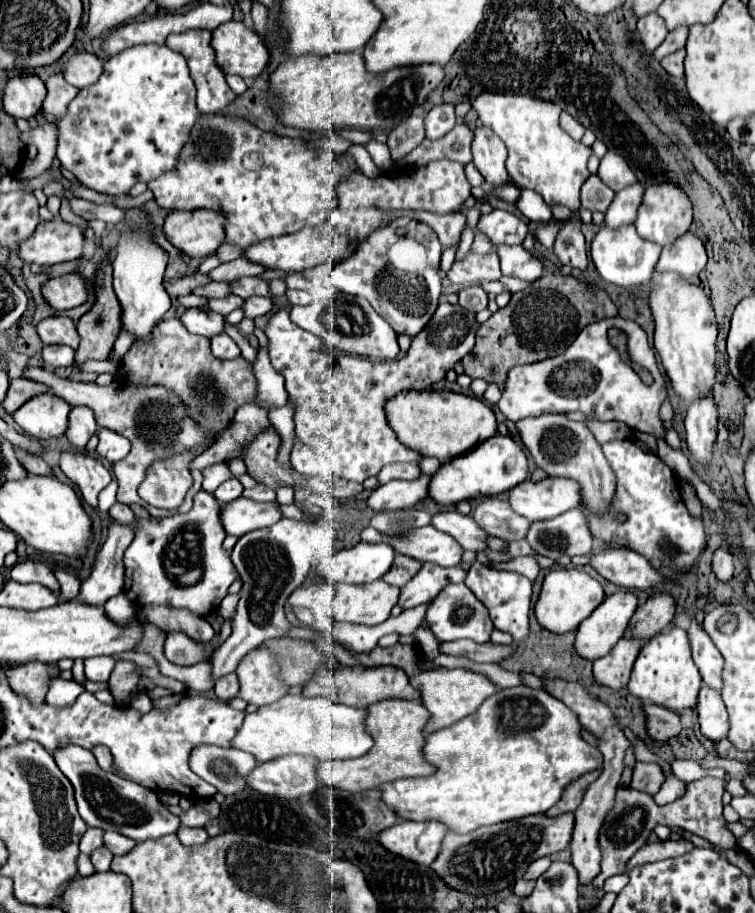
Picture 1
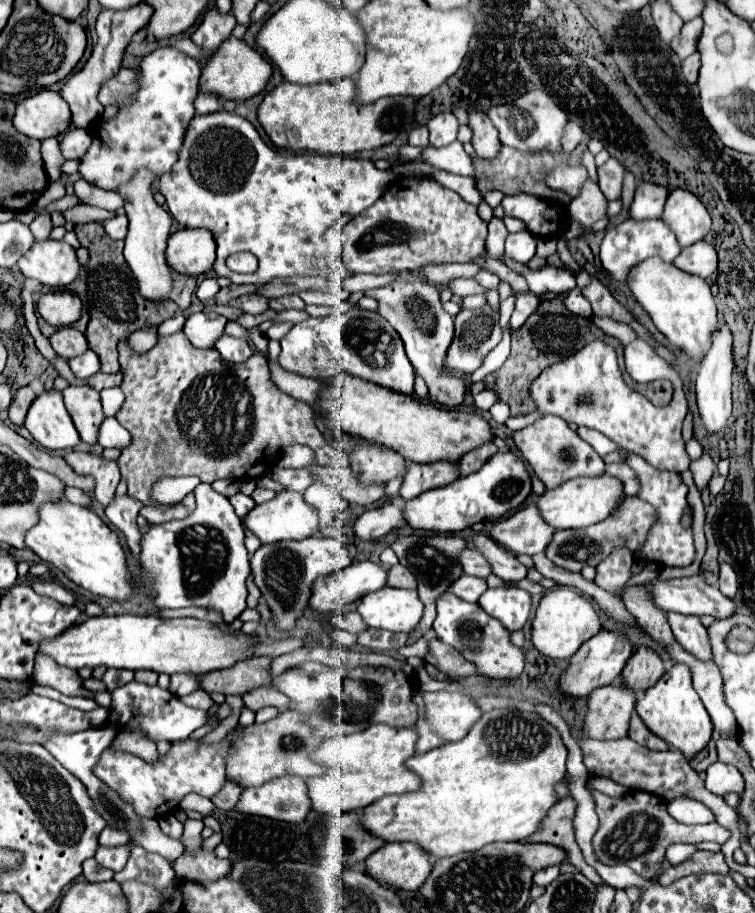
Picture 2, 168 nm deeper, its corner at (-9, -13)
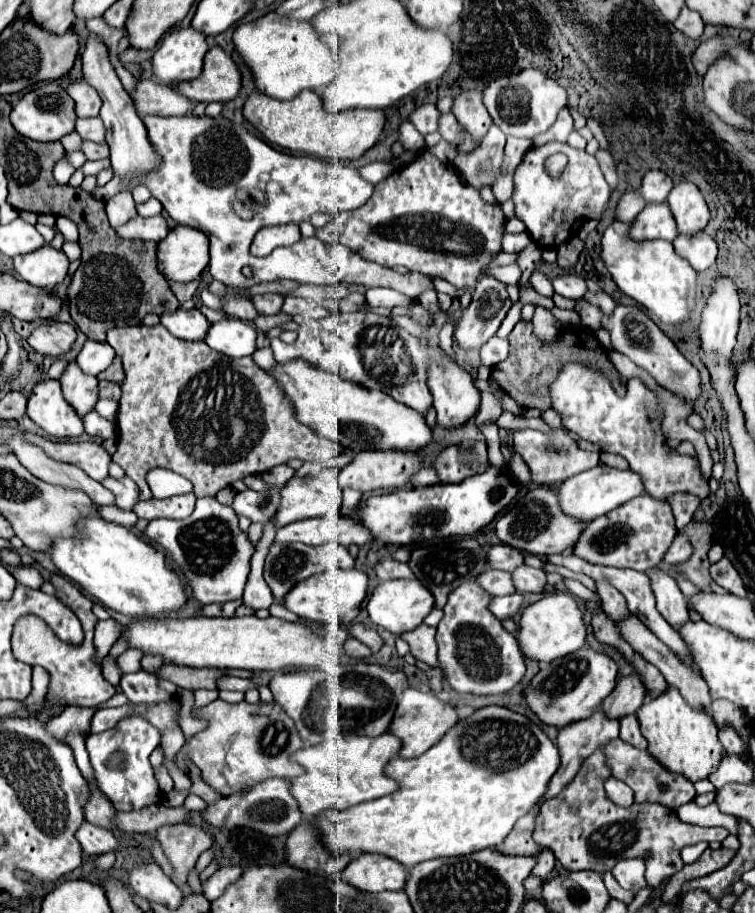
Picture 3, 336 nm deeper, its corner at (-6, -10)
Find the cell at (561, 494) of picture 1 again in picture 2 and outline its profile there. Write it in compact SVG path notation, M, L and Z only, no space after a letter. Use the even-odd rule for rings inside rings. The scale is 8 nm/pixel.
M609 474L595 476L595 478L579 476L579 478L571 478L563 482L561 486L553 490L547 490L537 500L537 506L545 522L551 524L553 528L559 528L559 530L561 528L587 528L591 524L605 520L623 498L625 498L625 492L623 492L623 482L619 478L609 476Z

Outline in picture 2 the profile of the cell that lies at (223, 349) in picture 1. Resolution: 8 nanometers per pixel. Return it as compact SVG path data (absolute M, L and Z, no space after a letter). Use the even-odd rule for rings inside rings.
M223 334L217 340L215 348L221 352L223 360L227 360L227 362L245 362L253 354L253 350L249 348L247 340L233 338L233 336L227 336L227 334Z

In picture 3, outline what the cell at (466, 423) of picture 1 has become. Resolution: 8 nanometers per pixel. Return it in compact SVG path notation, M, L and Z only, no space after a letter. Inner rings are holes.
M290 361L276 365L272 377L278 379L282 391L296 407L296 417L320 437L342 443L352 451L410 451L426 447L432 441L432 429L416 409L398 403L384 391L366 389L358 383L346 381L334 373L316 369L306 361Z

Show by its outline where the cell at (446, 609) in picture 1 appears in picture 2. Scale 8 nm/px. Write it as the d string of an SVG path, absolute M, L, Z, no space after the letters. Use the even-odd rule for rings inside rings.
M449 592L443 594L437 600L437 618L433 622L433 630L441 642L453 646L457 652L463 654L465 660L473 662L477 674L485 678L513 680L525 668L523 650L511 642L507 628L503 628L499 620L487 616L487 612L479 608L479 604L469 604L465 600L459 600L459 596L451 596Z

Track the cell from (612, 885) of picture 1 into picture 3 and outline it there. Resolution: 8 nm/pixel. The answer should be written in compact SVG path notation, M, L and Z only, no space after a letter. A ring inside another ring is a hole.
M628 859L628 861L618 861L618 865L612 869L612 875L620 883L620 887L638 893L640 889L646 887L644 879L644 861L640 859Z

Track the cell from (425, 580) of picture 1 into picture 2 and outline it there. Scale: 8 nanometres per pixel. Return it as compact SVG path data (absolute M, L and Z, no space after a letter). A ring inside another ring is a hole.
M461 576L459 580L455 580L449 588L449 592L457 594L459 598L467 600L467 602L479 602L479 596L487 590L487 580L483 578L475 578L475 576Z

